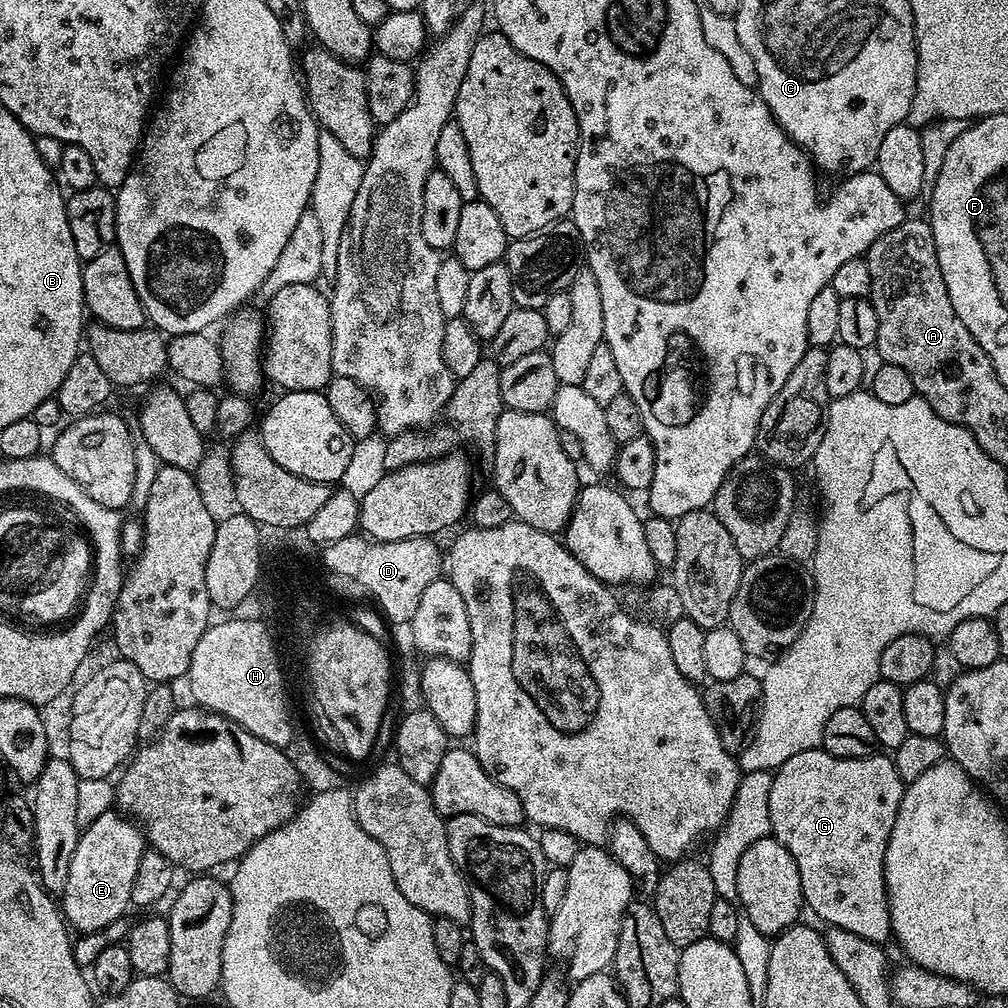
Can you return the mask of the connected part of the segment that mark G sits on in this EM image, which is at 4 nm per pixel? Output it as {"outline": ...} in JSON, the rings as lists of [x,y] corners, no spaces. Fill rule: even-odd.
{"outline":[[[823,747],[811,748],[802,754],[794,754],[794,758],[787,760],[783,766],[775,769],[770,786],[770,826],[771,835],[786,850],[790,850],[790,858],[794,858],[794,866],[798,866],[798,874],[802,878],[802,894],[804,903],[820,920],[825,920],[825,925],[850,930],[850,934],[858,934],[858,938],[866,938],[878,945],[885,943],[884,939],[892,936],[892,923],[888,913],[888,891],[884,885],[884,859],[886,858],[886,846],[890,834],[894,830],[894,822],[898,814],[900,800],[904,796],[905,783],[896,773],[896,768],[891,759],[884,754],[873,754],[864,760],[854,758],[838,758],[824,751]]]}

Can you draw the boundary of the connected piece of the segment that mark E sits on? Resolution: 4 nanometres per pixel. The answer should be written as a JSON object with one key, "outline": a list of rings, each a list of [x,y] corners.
{"outline":[[[116,810],[103,812],[93,824],[81,831],[74,858],[70,858],[70,874],[62,893],[62,915],[77,933],[97,932],[125,915],[124,911],[132,904],[134,874],[138,874],[138,862],[142,862],[145,850],[146,837],[143,831],[127,815]]]}

